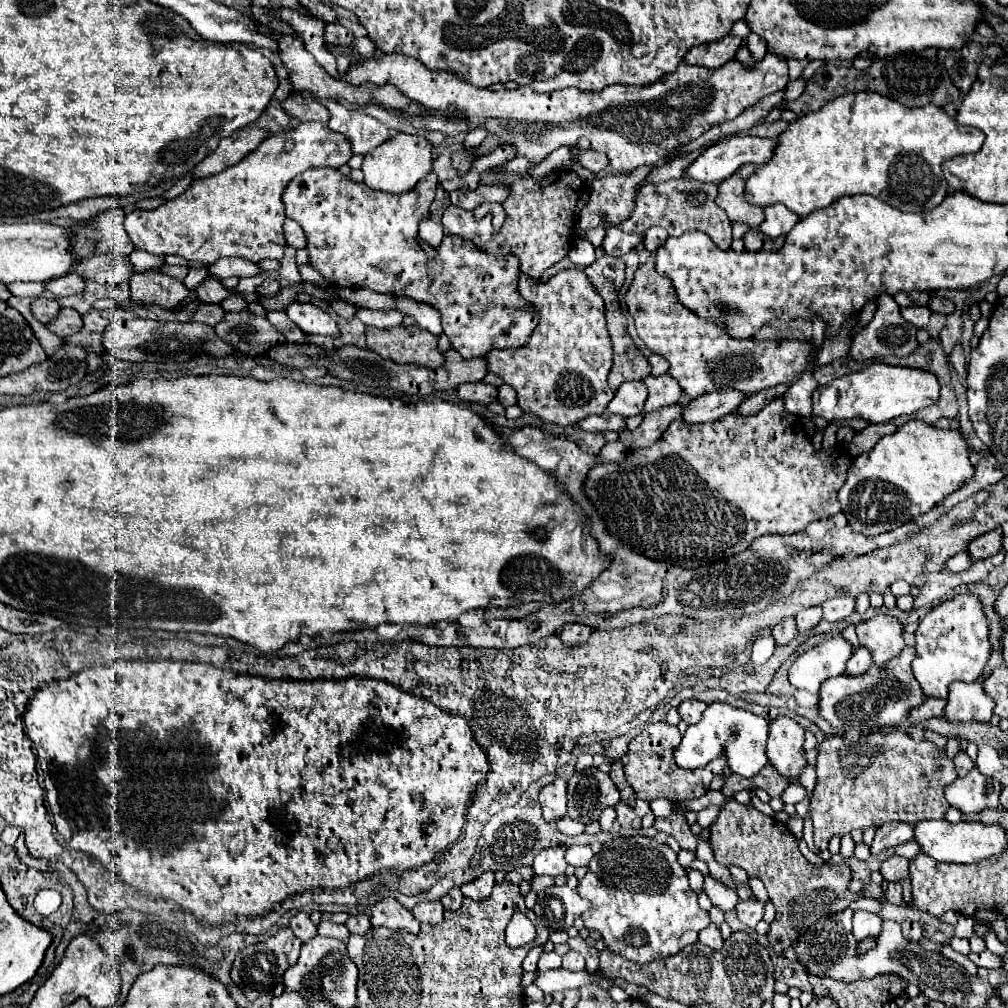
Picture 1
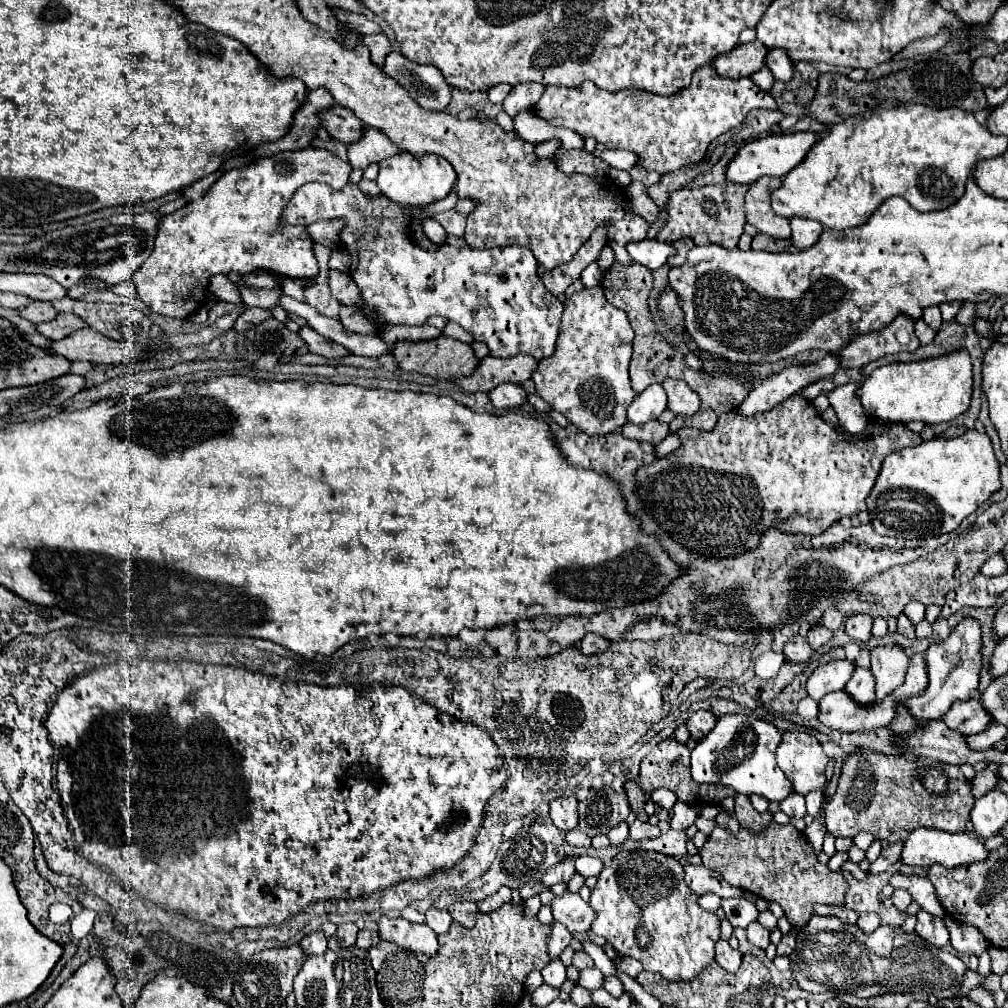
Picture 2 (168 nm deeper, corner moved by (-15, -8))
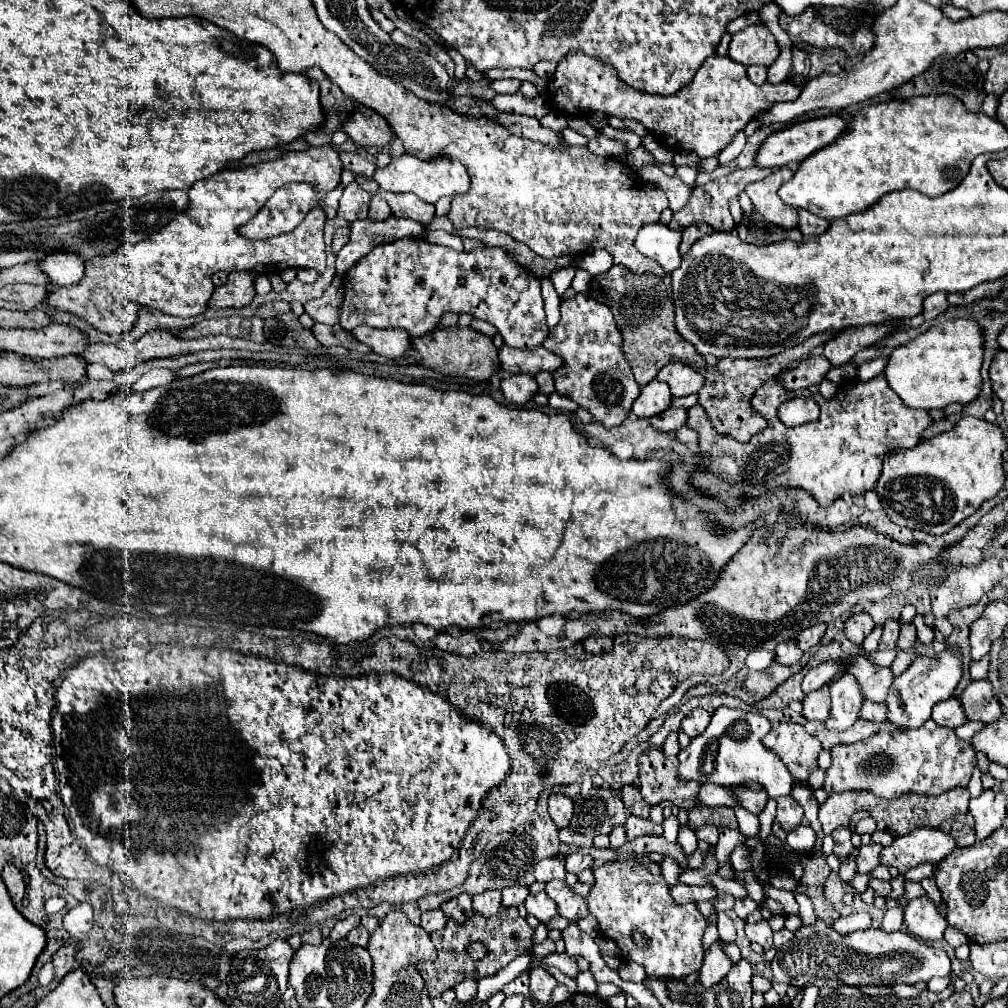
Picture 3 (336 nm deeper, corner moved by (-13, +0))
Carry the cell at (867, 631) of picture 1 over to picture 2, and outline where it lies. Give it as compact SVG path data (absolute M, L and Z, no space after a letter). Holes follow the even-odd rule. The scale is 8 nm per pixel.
M877 646L871 650L871 672L875 678L877 702L881 702L887 694L903 684L907 666L909 656L897 646Z

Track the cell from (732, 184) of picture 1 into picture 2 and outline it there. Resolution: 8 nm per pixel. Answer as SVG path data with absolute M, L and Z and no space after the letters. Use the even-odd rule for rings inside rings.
M763 176L751 184L751 190L745 196L747 222L753 224L759 232L765 232L775 238L791 238L791 226L787 218L781 218L771 208L771 192L781 186L779 178Z

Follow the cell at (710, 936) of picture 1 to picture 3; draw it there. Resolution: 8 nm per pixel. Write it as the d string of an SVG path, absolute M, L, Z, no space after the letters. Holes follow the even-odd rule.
M715 940L707 952L705 952L705 962L703 962L703 968L701 968L701 974L699 974L699 980L703 986L713 986L717 984L733 966L731 958L725 954L723 950L725 944L721 944L721 940Z

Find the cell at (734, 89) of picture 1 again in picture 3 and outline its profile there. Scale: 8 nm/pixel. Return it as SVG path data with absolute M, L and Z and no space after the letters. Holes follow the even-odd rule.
M569 54L569 58L561 60L547 84L547 98L551 106L565 116L587 116L601 112L605 118L633 118L667 148L675 152L693 152L699 158L719 154L731 142L733 134L747 126L757 110L769 108L777 102L793 102L797 96L799 88L789 82L765 82L763 86L755 86L747 78L745 66L717 54L709 56L695 72L689 86L683 86L673 96L655 96L633 90L617 78L617 72L611 66L601 66L585 54Z

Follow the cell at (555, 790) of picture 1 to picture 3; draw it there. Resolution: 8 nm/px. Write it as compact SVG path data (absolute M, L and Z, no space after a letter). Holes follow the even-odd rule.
M565 794L549 796L549 816L557 824L557 828L567 828L573 816L573 800Z

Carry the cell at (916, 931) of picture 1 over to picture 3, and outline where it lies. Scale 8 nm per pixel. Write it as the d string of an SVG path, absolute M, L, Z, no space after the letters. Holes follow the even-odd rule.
M898 908L888 909L884 915L881 929L885 932L901 930L903 926L903 912Z

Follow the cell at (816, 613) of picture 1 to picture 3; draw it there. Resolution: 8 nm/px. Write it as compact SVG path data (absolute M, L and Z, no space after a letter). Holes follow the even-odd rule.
M817 622L817 624L809 626L809 628L805 628L805 630L797 636L799 648L801 648L801 650L809 650L809 648L813 648L815 644L819 644L819 640L821 640L823 634L825 634L825 628L827 628L827 624L823 624L823 622Z

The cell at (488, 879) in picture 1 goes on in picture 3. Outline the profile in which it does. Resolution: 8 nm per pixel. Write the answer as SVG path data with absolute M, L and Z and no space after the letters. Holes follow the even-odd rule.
M489 890L489 892L483 892L483 894L477 894L473 896L473 908L475 912L483 914L483 916L493 916L497 914L501 906L501 892L499 890Z

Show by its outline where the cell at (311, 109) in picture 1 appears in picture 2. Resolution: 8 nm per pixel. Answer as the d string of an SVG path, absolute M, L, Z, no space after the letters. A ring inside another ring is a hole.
M335 106L329 110L327 116L329 116L327 130L335 140L343 144L351 144L363 138L363 122L359 122L359 118L351 110Z

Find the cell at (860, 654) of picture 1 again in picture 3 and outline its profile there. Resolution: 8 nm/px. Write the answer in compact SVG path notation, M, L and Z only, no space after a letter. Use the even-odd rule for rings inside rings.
M851 672L843 674L829 684L831 690L831 716L825 720L829 730L849 730L859 720L859 710L865 702L863 690Z

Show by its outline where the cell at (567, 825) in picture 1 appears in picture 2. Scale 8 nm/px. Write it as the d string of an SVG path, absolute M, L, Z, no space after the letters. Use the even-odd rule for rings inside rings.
M571 830L565 834L565 842L571 846L581 846L581 848L591 848L591 838L587 838L581 830Z

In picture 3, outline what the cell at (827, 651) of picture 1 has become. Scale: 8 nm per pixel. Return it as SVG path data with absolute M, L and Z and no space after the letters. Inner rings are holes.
M823 660L815 668L811 668L803 678L803 692L809 694L813 690L819 690L821 686L827 686L845 666L837 660Z

